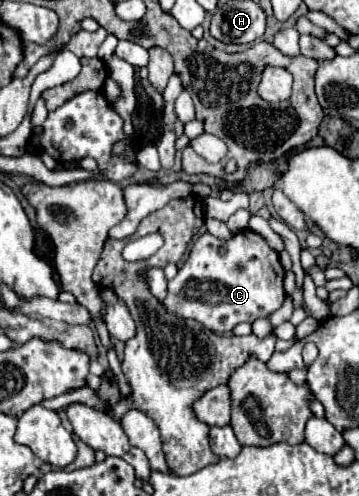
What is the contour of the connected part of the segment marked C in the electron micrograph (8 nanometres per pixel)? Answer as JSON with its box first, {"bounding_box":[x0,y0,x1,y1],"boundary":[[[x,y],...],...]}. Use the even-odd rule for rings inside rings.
{"bounding_box":[163,230,285,334],"boundary":[[[251,230],[237,232],[229,240],[221,240],[209,232],[201,234],[177,276],[169,282],[169,296],[163,306],[179,318],[193,318],[205,328],[225,334],[239,322],[253,322],[281,308],[285,300],[285,270],[279,254]]]}

